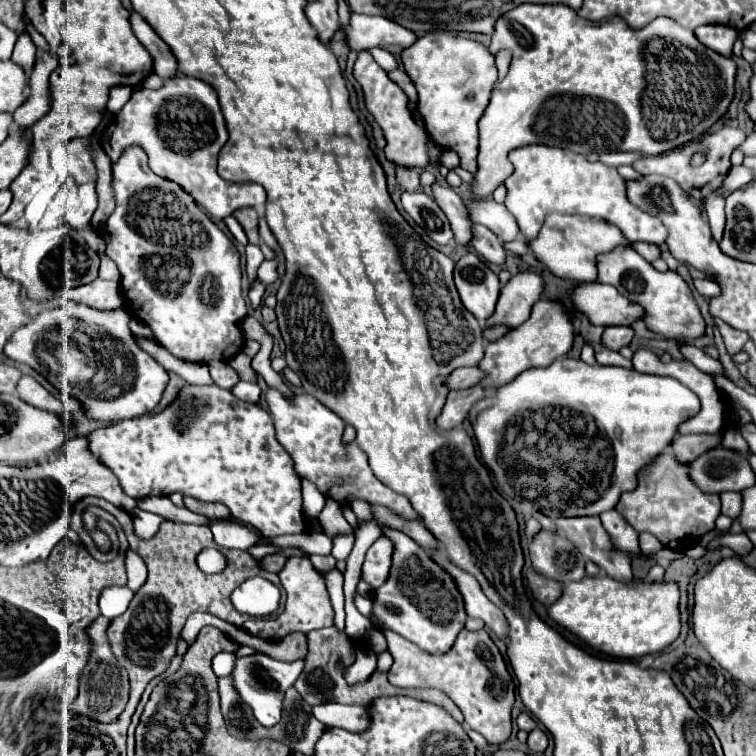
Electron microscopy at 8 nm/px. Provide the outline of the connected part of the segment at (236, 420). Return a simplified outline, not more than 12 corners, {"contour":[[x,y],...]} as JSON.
{"contour":[[217,384],[91,432],[135,500],[309,530],[271,414]]}

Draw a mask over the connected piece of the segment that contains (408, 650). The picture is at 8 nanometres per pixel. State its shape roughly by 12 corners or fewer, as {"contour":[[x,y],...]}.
{"contour":[[383,630],[389,682],[439,688],[493,746],[515,684],[485,630],[431,656]]}

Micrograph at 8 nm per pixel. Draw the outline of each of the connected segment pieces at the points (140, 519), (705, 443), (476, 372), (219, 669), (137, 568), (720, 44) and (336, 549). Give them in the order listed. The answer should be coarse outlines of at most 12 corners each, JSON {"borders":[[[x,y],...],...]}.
{"borders":[[[131,512],[135,534],[143,540],[159,530],[165,518],[143,512]],[[677,436],[671,450],[677,462],[689,464],[721,444],[721,436]],[[457,368],[447,376],[449,390],[475,386],[483,372],[479,368]],[[219,652],[213,658],[213,672],[229,676],[235,654]],[[127,550],[127,588],[137,592],[147,578],[143,558]],[[699,26],[695,38],[731,56],[737,32],[729,26]],[[353,532],[333,536],[331,554],[345,560],[355,544]]]}

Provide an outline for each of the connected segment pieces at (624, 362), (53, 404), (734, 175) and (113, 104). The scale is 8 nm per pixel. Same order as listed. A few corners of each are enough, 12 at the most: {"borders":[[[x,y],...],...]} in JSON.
{"borders":[[[593,342],[597,362],[603,366],[633,368],[619,352]],[[23,376],[17,396],[41,410],[67,412],[63,398],[55,398],[35,378]],[[745,166],[731,168],[727,182],[717,192],[727,198],[733,190],[753,180],[753,172]],[[129,86],[109,90],[107,110],[119,112],[129,100]]]}

